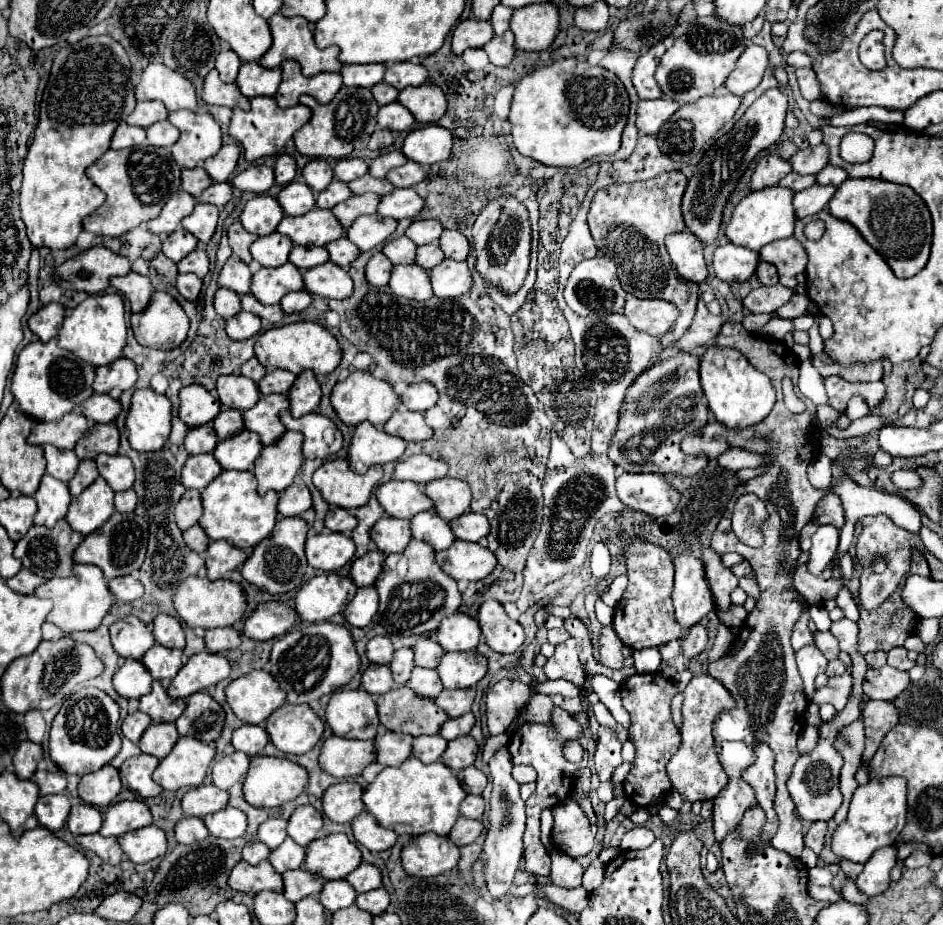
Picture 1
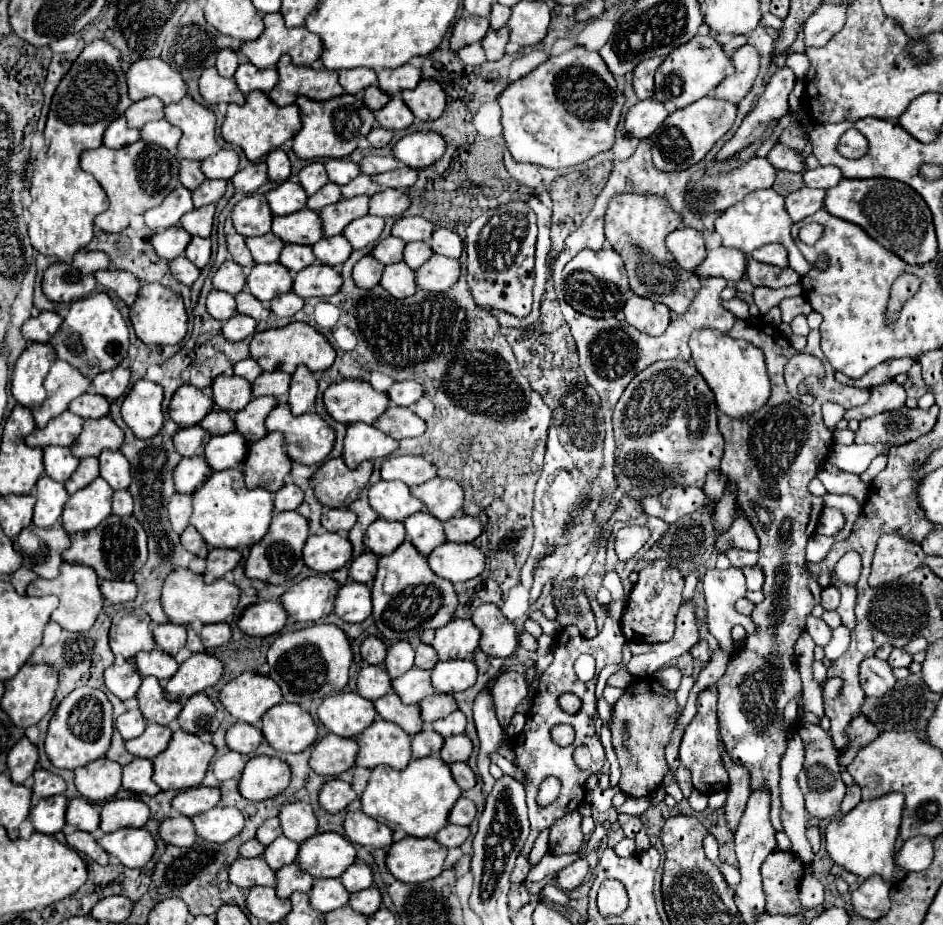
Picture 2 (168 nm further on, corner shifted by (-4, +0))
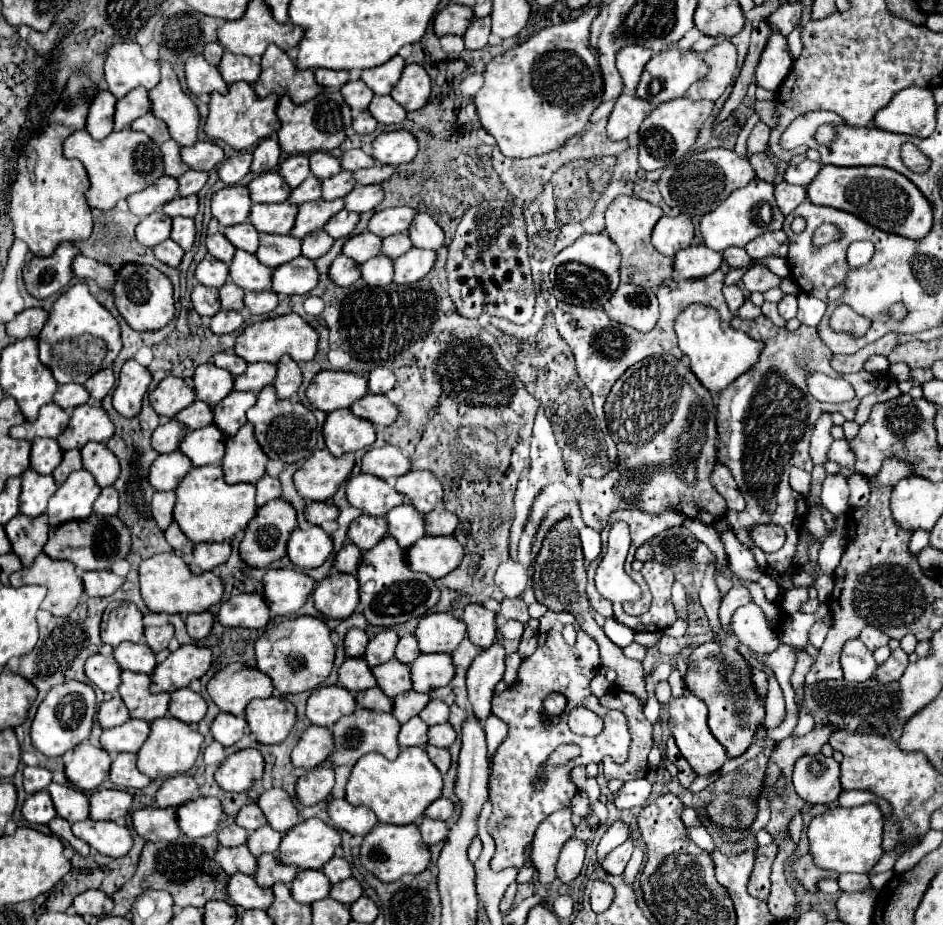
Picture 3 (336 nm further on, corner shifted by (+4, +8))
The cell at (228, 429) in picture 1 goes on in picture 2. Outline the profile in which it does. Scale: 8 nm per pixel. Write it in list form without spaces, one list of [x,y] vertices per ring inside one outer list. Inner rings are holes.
[[[211,410],[203,422],[199,422],[199,426],[203,426],[209,434],[225,434],[233,430],[233,416],[229,412],[221,412],[221,410]]]

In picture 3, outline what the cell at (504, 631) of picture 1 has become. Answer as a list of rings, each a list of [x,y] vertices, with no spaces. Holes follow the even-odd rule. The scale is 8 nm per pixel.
[[[483,604],[465,606],[463,620],[467,624],[467,636],[473,644],[489,648],[497,642],[497,614],[487,610]]]

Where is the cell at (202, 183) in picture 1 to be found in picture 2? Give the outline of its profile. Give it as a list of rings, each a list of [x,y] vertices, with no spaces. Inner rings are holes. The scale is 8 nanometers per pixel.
[[[179,160],[179,182],[187,190],[201,186],[203,180],[205,180],[205,176],[203,176],[197,160]]]

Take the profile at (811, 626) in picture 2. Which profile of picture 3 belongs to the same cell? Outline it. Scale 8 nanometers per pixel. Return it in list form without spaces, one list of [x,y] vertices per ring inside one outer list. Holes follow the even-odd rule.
[[[793,588],[785,594],[783,598],[783,608],[787,614],[795,614],[795,612],[801,612],[801,606],[803,602],[807,602],[809,596],[807,596],[807,588]]]

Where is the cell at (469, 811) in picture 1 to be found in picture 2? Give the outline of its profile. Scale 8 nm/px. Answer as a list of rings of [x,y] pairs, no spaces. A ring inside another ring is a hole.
[[[459,798],[459,800],[455,802],[455,806],[451,808],[451,812],[449,812],[449,818],[447,818],[447,820],[449,820],[449,824],[469,826],[469,824],[473,822],[475,814],[477,814],[475,804],[473,804],[471,800],[467,800],[467,798]]]

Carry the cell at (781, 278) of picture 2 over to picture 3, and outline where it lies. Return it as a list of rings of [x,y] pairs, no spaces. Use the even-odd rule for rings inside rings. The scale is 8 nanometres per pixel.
[[[727,248],[727,250],[723,250],[723,258],[727,260],[727,264],[731,268],[743,268],[743,270],[747,270],[753,264],[753,260],[745,252],[745,248]]]

